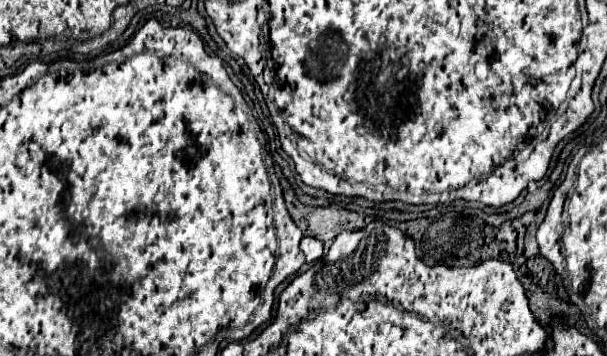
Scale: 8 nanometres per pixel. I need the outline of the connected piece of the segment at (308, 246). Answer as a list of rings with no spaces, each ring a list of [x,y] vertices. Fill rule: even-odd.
[[[303,237],[301,239],[301,251],[305,253],[307,263],[313,263],[323,255],[323,241],[317,237]]]

